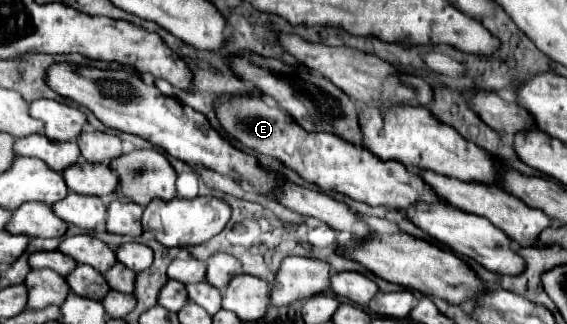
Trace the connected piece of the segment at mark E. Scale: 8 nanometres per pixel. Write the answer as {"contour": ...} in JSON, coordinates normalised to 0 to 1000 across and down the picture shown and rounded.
{"contour":[[[397,296],[383,302],[383,364],[393,401],[422,444],[474,475],[520,525],[541,562],[559,568],[573,593],[598,593],[651,636],[686,636],[693,648],[718,648],[735,623],[778,623],[767,586],[746,562],[743,543],[725,537],[700,494],[672,494],[647,457],[619,451],[594,420],[570,407],[541,407],[524,377],[506,377],[492,333],[474,327],[457,296]]]}

